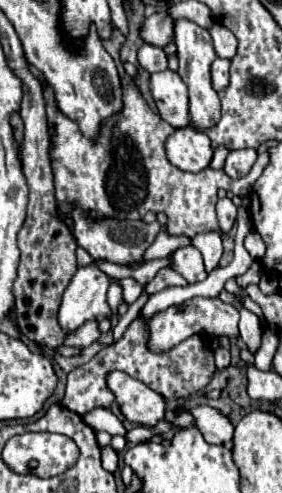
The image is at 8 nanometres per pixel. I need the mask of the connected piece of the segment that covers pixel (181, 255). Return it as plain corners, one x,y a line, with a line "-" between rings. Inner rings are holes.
185,246
173,252
173,268
189,282
199,282
207,278
201,252
195,246

